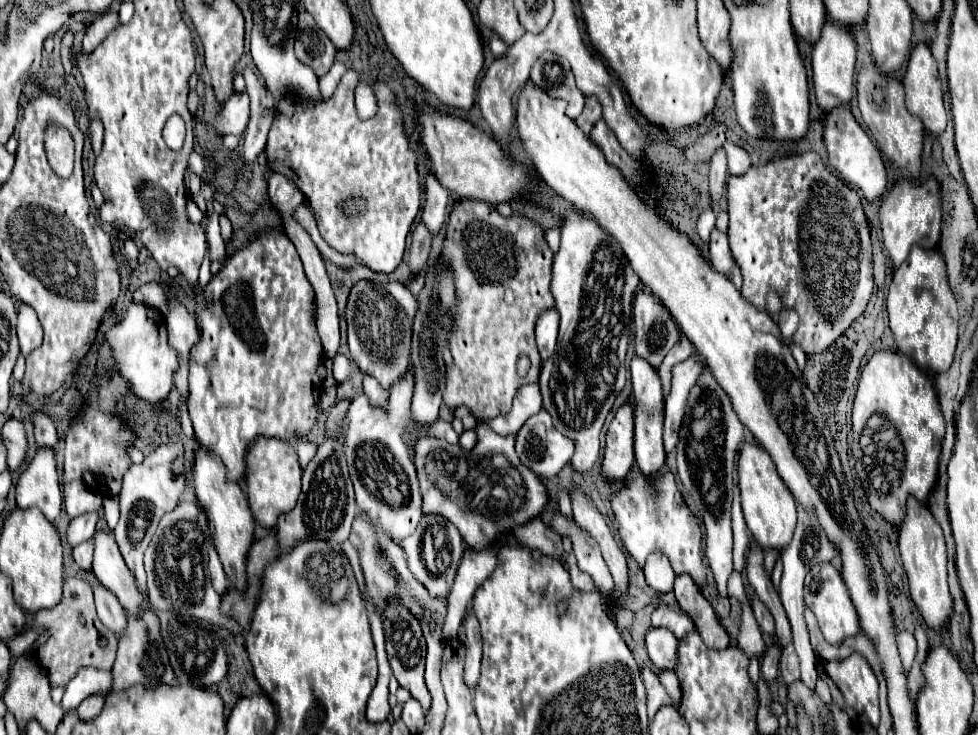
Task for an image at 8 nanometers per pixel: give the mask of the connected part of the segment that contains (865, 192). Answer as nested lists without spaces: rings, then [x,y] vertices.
[[[841,105],[841,107],[837,107],[837,111],[831,111],[827,115],[823,139],[825,139],[825,147],[827,147],[827,155],[829,155],[829,165],[837,171],[837,175],[849,187],[859,191],[867,201],[875,201],[877,197],[883,195],[883,191],[887,187],[887,173],[885,173],[881,153],[875,147],[875,143],[869,139],[869,135],[859,127],[849,105]]]

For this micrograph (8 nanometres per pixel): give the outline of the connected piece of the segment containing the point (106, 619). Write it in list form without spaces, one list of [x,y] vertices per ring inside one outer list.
[[[99,583],[93,585],[93,591],[95,591],[95,605],[97,605],[97,615],[101,623],[105,623],[105,627],[109,627],[115,633],[115,637],[121,637],[127,627],[125,609],[115,599],[115,595],[105,587],[101,587]]]

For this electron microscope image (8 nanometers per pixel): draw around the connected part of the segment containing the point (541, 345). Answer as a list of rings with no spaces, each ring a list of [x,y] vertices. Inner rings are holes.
[[[543,311],[541,319],[537,319],[535,327],[535,339],[537,339],[537,349],[543,359],[551,357],[557,347],[557,329],[559,329],[559,315],[557,311]]]

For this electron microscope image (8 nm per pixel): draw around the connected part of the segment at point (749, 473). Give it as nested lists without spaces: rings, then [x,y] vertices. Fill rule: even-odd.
[[[745,443],[739,451],[739,461],[737,461],[737,475],[739,475],[739,489],[741,489],[741,507],[745,515],[745,523],[755,539],[755,543],[761,549],[785,549],[795,523],[797,523],[797,507],[791,491],[779,477],[775,463],[771,455],[759,447],[759,445],[749,445]]]

